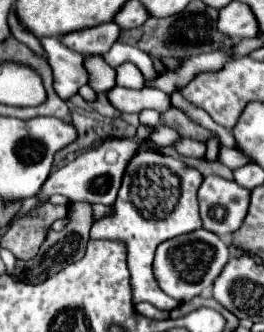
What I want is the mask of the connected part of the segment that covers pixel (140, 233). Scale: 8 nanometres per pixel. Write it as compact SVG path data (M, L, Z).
M140 150L128 164L122 180L122 188L114 202L114 216L102 218L92 224L90 240L118 240L124 242L128 252L128 270L132 286L132 302L150 302L160 310L172 310L178 306L174 298L168 298L156 284L152 274L154 250L160 242L170 240L180 234L194 232L202 228L198 216L196 190L202 184L202 174L194 168L188 168L184 162L176 160L170 154Z

